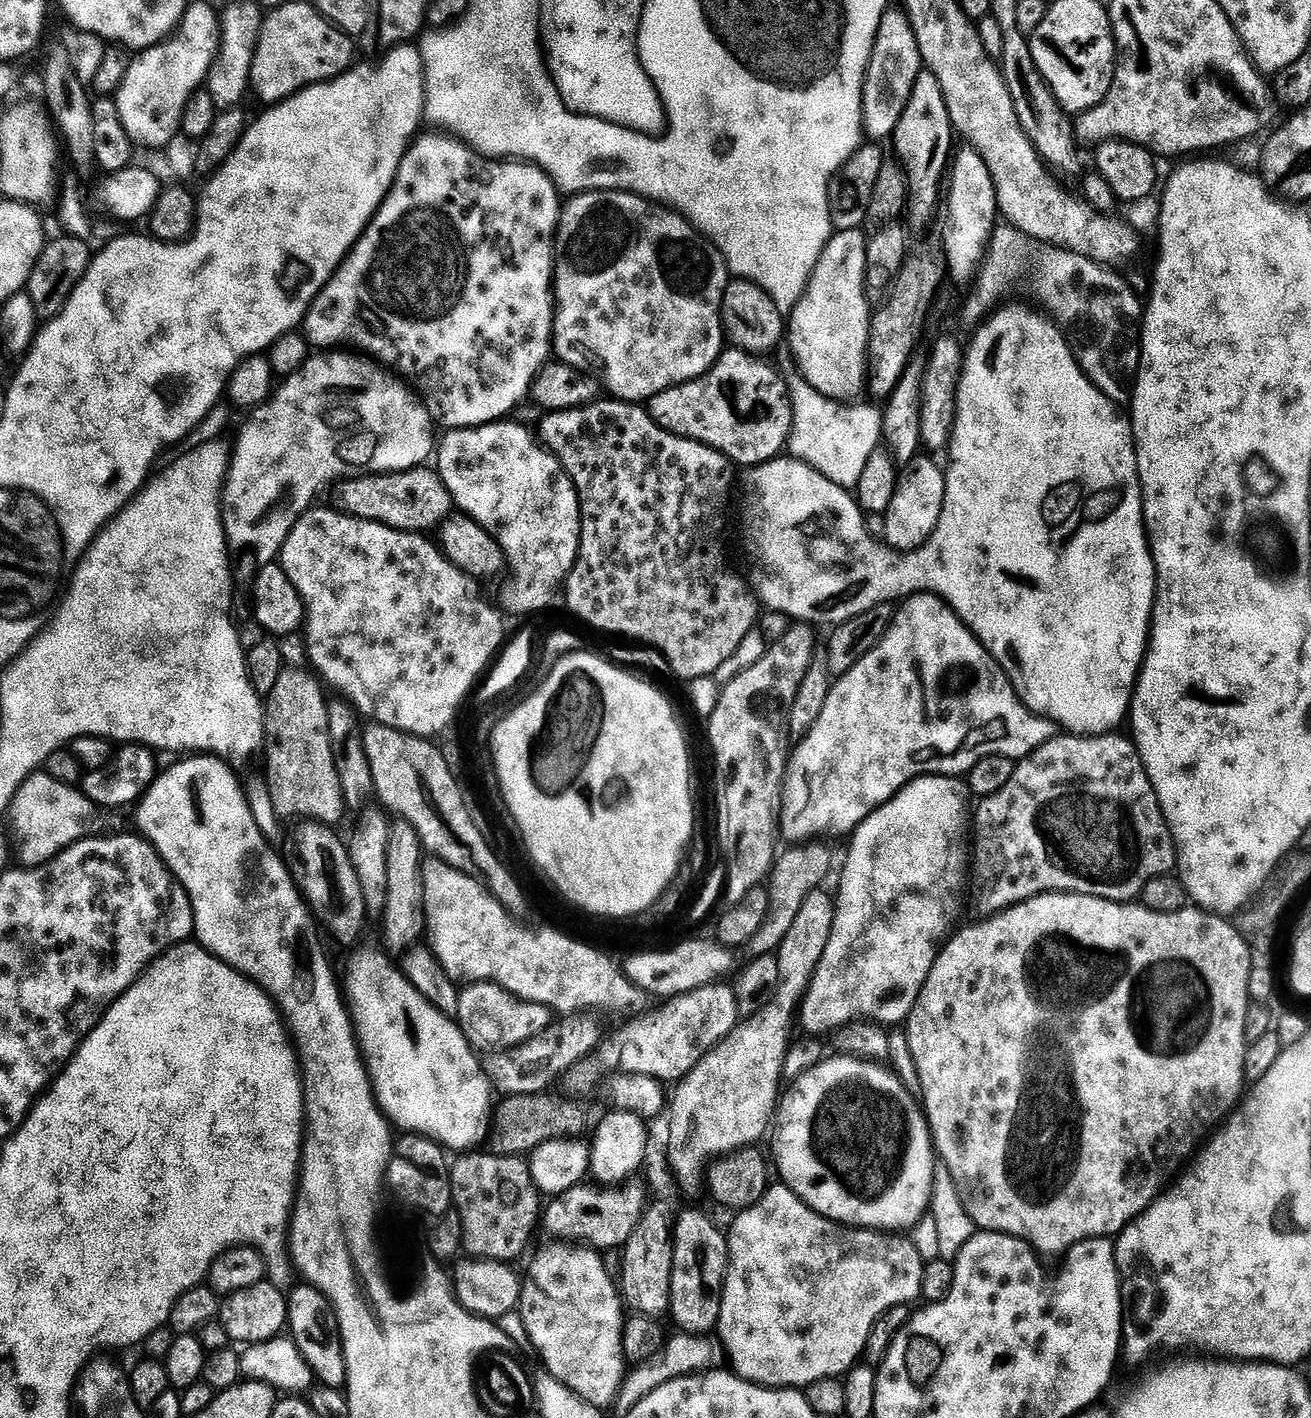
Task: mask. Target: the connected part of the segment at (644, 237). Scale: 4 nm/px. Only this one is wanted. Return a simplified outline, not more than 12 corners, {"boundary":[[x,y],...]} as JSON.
{"boundary":[[582,192],[552,351],[648,402],[721,359],[728,264],[679,212]]}

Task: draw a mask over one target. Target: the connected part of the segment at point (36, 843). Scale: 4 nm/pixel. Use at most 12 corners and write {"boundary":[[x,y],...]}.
{"boundary":[[33,772],[10,807],[21,865],[85,839],[92,801]]}

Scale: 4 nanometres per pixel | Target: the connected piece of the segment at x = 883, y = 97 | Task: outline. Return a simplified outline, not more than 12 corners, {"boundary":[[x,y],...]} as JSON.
{"boundary":[[904,10],[885,12],[864,80],[868,138],[895,133],[924,63]]}

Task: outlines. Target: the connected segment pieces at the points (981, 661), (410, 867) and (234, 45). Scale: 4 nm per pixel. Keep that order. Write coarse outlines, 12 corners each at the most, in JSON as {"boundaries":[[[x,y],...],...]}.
{"boundaries":[[[907,597],[791,749],[789,845],[1057,735]],[[391,823],[383,947],[394,956],[422,926],[424,847]],[[234,2],[221,11],[220,53],[206,90],[217,109],[249,95],[264,12]]]}

